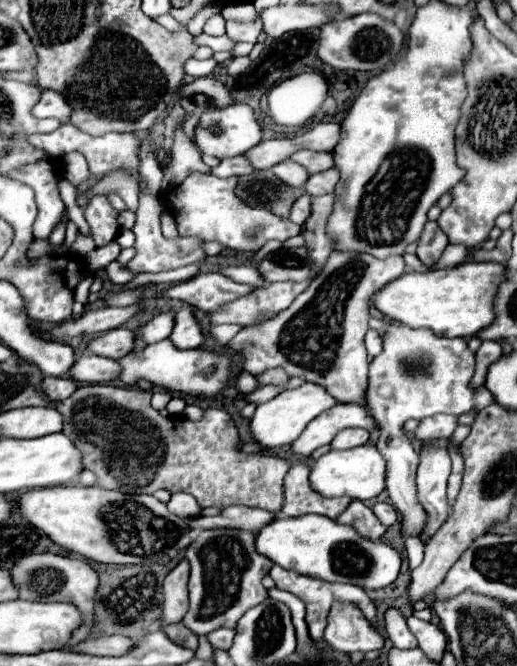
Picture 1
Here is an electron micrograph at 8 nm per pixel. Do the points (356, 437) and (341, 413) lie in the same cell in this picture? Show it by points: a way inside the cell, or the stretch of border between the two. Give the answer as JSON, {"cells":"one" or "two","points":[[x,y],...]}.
{"cells":"two","points":[[330,445],[334,441],[334,438],[342,430],[345,430],[346,428],[363,428],[370,431]]}

